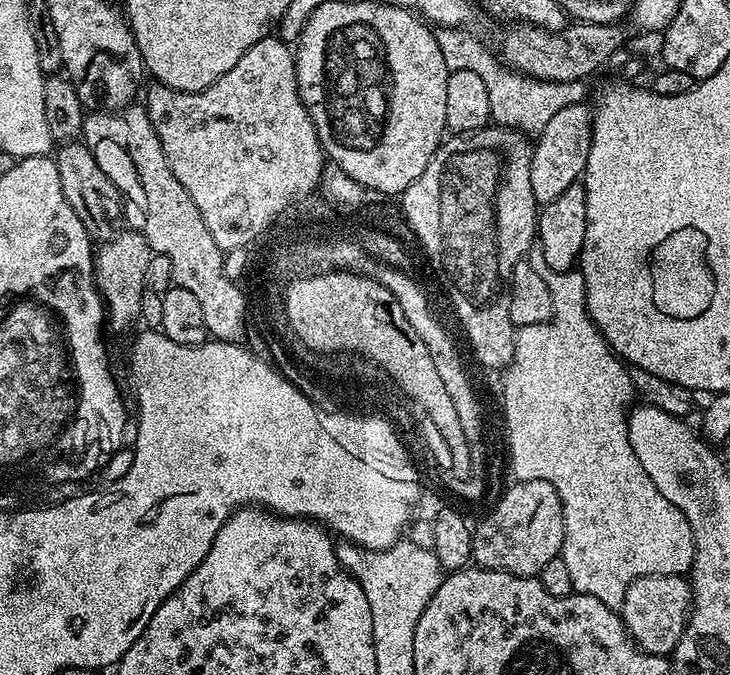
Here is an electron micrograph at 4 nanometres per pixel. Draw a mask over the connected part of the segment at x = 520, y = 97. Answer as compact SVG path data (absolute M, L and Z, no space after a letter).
M441 27L436 32L436 41L442 50L442 58L446 58L449 72L470 70L473 74L482 74L482 82L486 86L486 94L490 98L492 120L499 127L514 128L525 134L538 134L558 110L565 106L574 106L585 99L583 80L570 82L554 82L553 80L536 80L532 76L523 76L514 72L495 51L492 52L472 32L463 32L463 27Z

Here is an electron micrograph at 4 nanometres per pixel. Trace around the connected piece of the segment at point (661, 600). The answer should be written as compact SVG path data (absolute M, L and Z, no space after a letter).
M650 574L643 576L634 582L630 582L618 611L624 629L636 647L641 648L646 654L668 656L676 649L678 638L682 638L684 627L688 625L688 613L692 611L692 585L683 575Z

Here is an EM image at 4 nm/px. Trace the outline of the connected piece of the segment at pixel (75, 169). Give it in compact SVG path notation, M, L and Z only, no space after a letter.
M83 142L61 143L55 149L54 159L58 166L58 182L62 182L62 194L66 194L70 210L78 214L78 222L82 222L93 241L111 240L118 228L116 219L122 216L122 197L114 182L102 174L102 166L94 162L94 154L90 154Z

